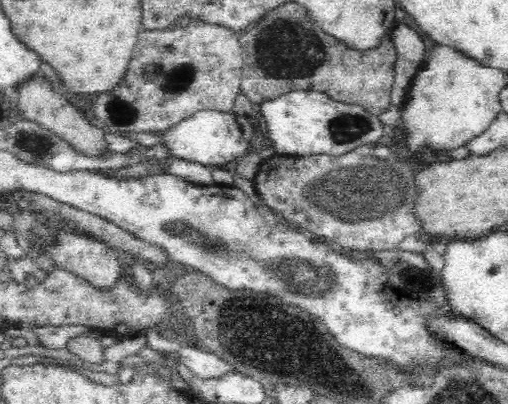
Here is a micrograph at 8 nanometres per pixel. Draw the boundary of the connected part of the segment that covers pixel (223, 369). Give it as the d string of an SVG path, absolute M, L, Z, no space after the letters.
M183 343L175 354L201 380L219 378L233 372L230 363L200 346L188 346Z

